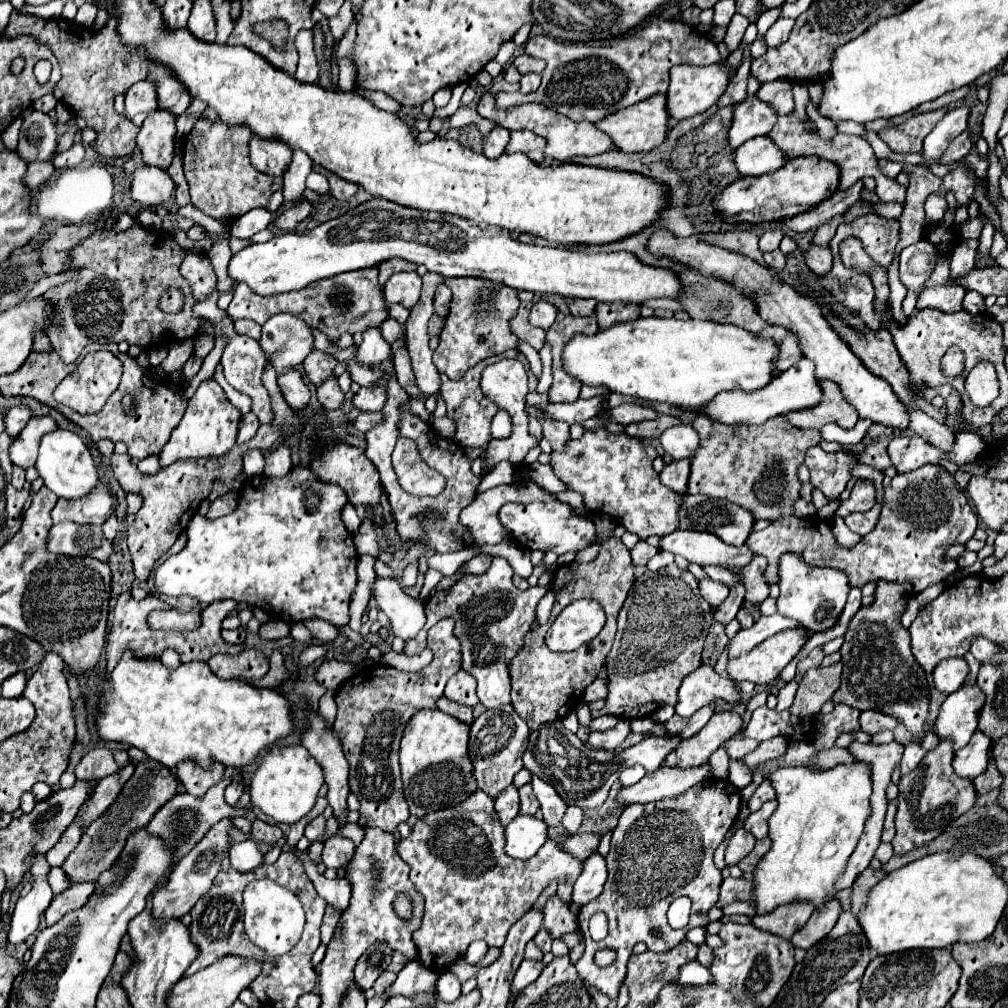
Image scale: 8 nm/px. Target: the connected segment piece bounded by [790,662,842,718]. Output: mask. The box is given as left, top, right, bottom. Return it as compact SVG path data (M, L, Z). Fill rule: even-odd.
M832 664L828 668L810 668L808 674L800 680L800 688L796 692L796 700L790 708L792 716L806 718L814 712L820 712L820 706L830 700L840 688L840 676L842 676L842 664Z

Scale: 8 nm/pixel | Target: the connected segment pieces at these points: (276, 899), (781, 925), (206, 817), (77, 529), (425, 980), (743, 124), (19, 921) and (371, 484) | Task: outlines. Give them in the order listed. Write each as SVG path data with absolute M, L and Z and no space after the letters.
M268 880L251 882L244 890L244 928L248 938L260 946L270 958L284 956L300 940L304 928L304 908L288 888Z
M802 900L796 904L782 904L780 908L776 908L776 912L768 912L768 916L754 916L752 920L756 928L790 940L792 934L808 922L812 912L812 904L804 904Z
M226 768L226 774L220 778L220 782L216 786L212 786L204 796L196 798L196 796L190 796L190 794L176 794L172 800L168 800L156 814L154 818L150 820L148 824L148 832L150 834L156 834L160 836L162 840L166 840L170 846L176 848L176 856L174 856L174 864L186 856L204 836L206 832L216 824L220 822L222 818L235 818L245 817L244 808L230 808L226 802L224 802L224 788L230 784L232 776L238 772L238 768Z
M60 522L50 528L46 540L48 552L66 556L90 556L106 562L114 552L112 542L104 538L100 526L80 526L76 522Z
M410 961L399 973L398 978L392 983L386 992L390 996L412 996L420 1004L432 1004L434 1002L434 986L436 986L436 974L418 961Z
M748 98L740 104L734 106L734 116L732 116L732 126L728 132L728 144L732 148L738 148L750 138L764 136L770 132L770 128L776 124L778 114L770 108L770 104L758 100L758 98Z
M34 854L32 856L30 872L32 872L32 878L34 878L32 880L32 890L28 892L28 896L20 898L16 908L14 908L12 922L10 922L10 934L8 934L10 944L20 944L32 932L36 932L40 914L44 914L50 900L54 898L52 888L48 884L50 864L44 860L44 854Z
M344 444L332 446L332 448L326 448L320 456L314 458L310 468L322 482L338 484L340 488L344 488L350 504L362 506L362 508L374 508L374 506L380 504L380 494L382 494L380 476L376 472L376 466L366 458L364 450L354 448L354 446L344 446Z

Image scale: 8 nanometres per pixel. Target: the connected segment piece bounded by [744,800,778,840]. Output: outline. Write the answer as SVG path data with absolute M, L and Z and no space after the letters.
M772 800L772 802L766 802L758 812L750 814L744 822L744 828L756 838L756 840L762 840L768 836L768 818L774 814L778 802Z

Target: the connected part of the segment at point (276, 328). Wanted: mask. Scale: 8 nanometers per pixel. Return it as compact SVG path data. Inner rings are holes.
M276 314L262 326L262 338L258 340L262 352L274 366L276 374L284 374L296 368L314 350L314 336L310 326L288 314Z

